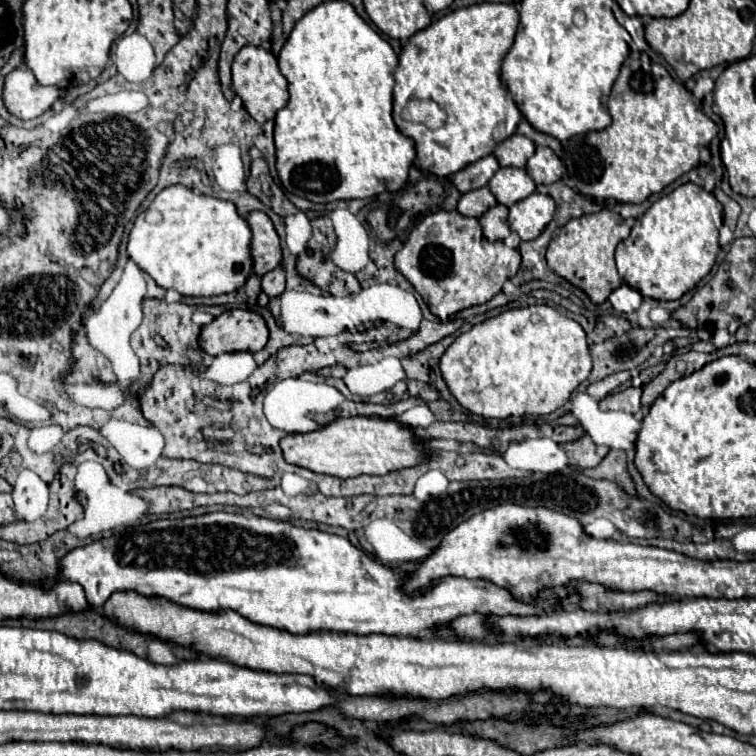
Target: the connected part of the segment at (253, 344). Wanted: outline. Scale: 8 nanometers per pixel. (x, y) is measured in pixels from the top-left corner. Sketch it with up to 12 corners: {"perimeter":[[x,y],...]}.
{"perimeter":[[230,309],[202,327],[208,355],[260,351],[264,319]]}

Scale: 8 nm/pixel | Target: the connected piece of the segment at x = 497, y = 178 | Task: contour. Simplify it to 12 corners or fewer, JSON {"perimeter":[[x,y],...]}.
{"perimeter":[[500,167],[488,187],[506,207],[536,189],[518,167]]}

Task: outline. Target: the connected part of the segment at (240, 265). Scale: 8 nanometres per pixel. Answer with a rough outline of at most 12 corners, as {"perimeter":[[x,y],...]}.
{"perimeter":[[170,185],[128,255],[162,289],[236,291],[250,227],[234,203]]}

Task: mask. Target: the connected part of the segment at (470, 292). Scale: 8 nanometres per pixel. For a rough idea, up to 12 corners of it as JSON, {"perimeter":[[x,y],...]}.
{"perimeter":[[458,211],[426,215],[394,263],[438,319],[498,295],[520,255]]}

